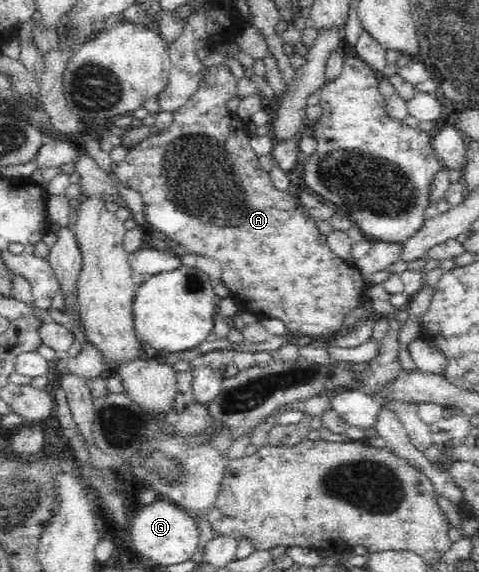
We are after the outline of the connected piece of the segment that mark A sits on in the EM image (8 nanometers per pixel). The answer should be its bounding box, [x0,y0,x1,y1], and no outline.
[111,63,366,337]

